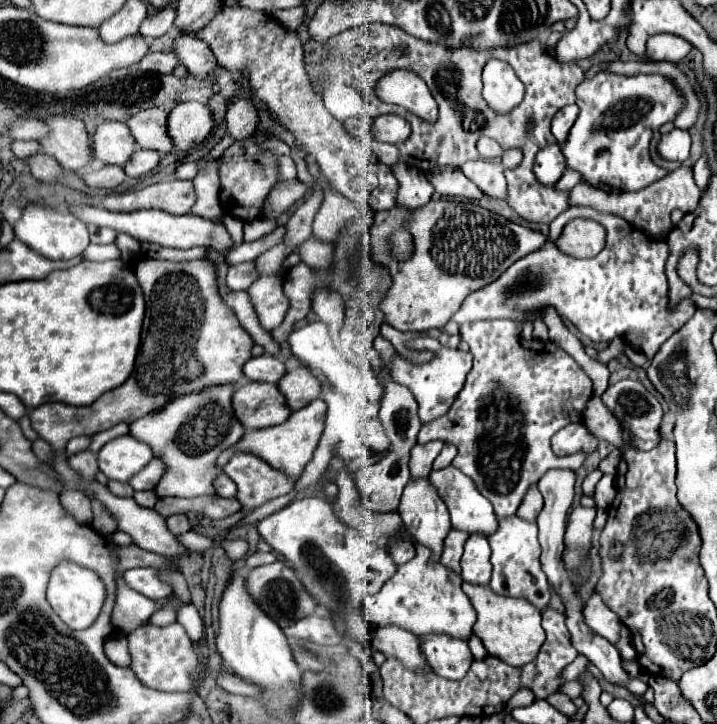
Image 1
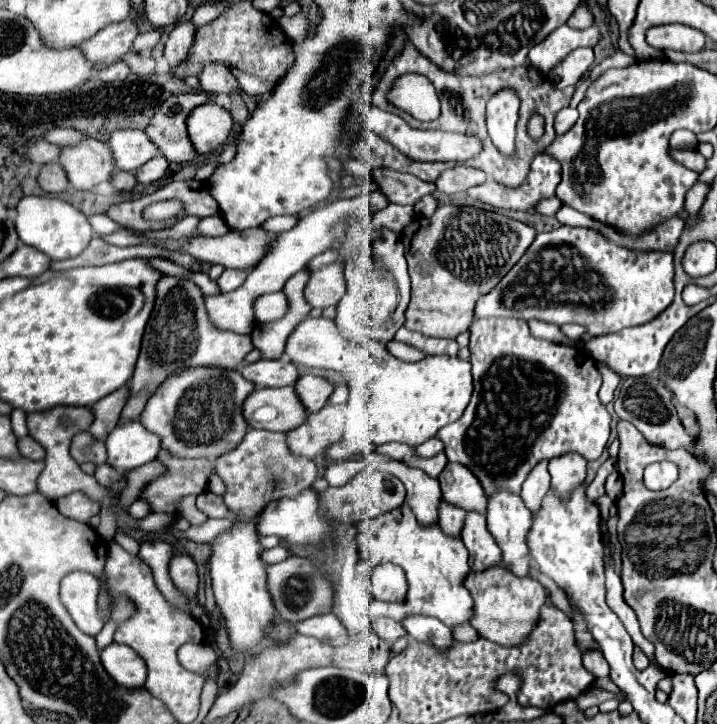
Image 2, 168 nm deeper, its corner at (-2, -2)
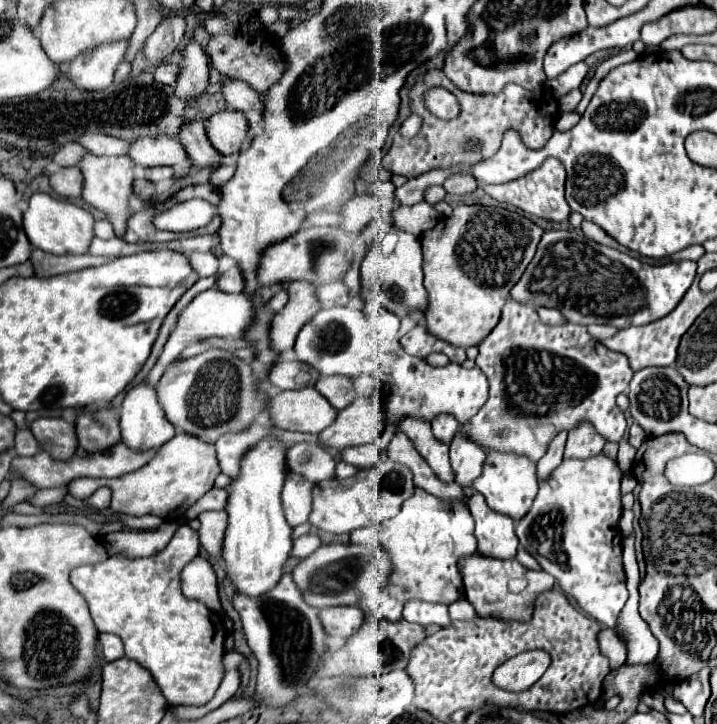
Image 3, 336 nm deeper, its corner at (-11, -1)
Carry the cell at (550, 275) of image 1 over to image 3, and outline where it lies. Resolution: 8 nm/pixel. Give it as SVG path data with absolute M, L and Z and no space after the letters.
M573 231L543 233L537 253L509 299L535 307L555 307L577 325L613 325L617 329L647 325L671 313L695 279L695 261L647 265L607 245L599 245Z

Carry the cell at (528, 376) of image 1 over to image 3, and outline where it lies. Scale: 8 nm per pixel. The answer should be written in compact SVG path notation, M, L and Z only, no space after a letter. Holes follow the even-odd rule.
M507 301L499 323L479 343L475 363L489 381L489 399L463 425L463 433L485 451L515 453L539 461L555 435L579 427L583 421L591 423L605 441L621 441L627 429L615 397L627 391L633 371L625 355L603 347L583 325L547 327L539 321L535 307ZM511 411L519 417L513 417ZM499 423L505 423L513 435L487 437L489 427Z

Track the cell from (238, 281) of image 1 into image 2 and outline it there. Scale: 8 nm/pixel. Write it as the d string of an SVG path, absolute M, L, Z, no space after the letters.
M224 270L222 276L216 280L216 284L218 284L220 292L232 292L244 284L246 276L248 276L248 272L244 272L244 270Z

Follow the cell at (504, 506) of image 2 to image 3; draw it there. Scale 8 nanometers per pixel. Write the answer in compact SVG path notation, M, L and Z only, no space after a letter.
M489 453L483 465L483 475L475 481L475 489L485 497L487 505L511 519L523 519L527 511L531 509L531 503L535 501L535 495L539 491L537 477L535 477L535 463L521 459L517 455L507 453Z

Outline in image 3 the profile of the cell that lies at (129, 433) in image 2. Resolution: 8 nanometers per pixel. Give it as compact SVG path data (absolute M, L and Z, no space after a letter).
M147 383L131 387L121 405L121 441L133 451L149 451L149 449L159 449L173 437L175 437L175 427L167 423L163 409L157 403L155 389Z

